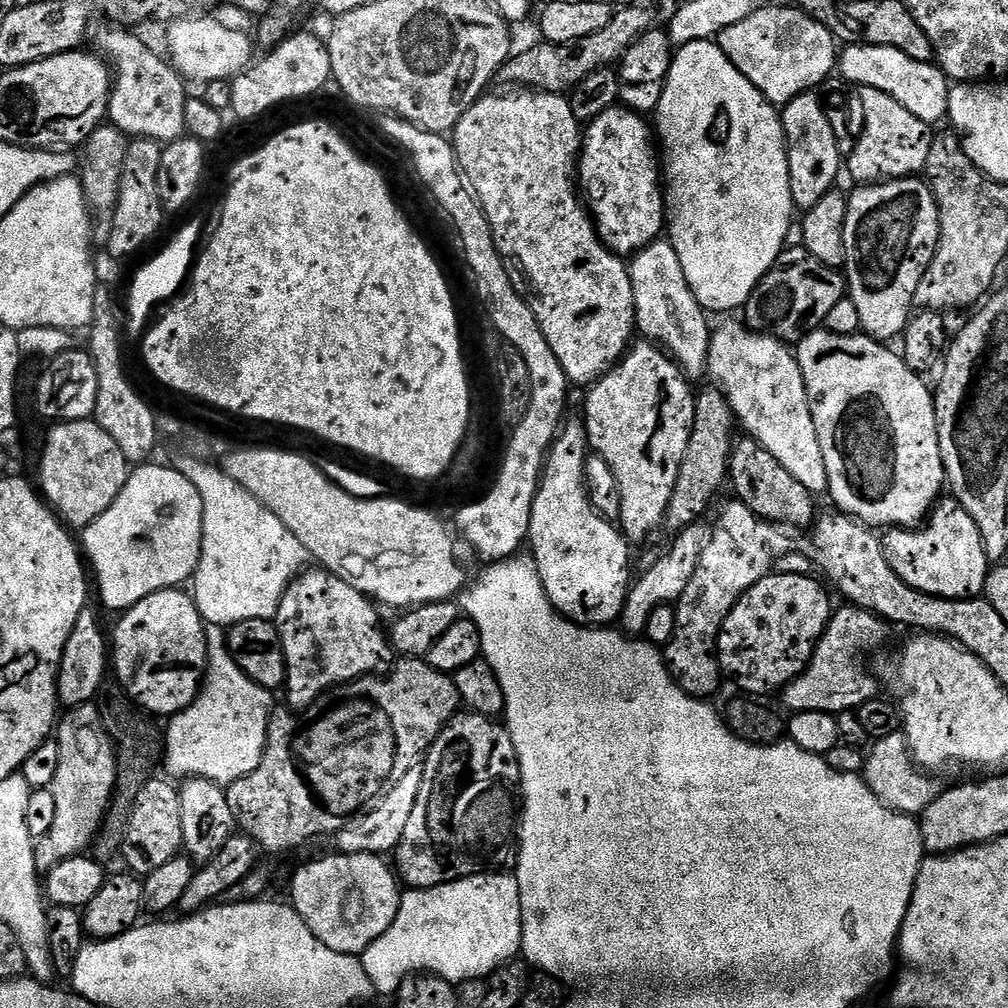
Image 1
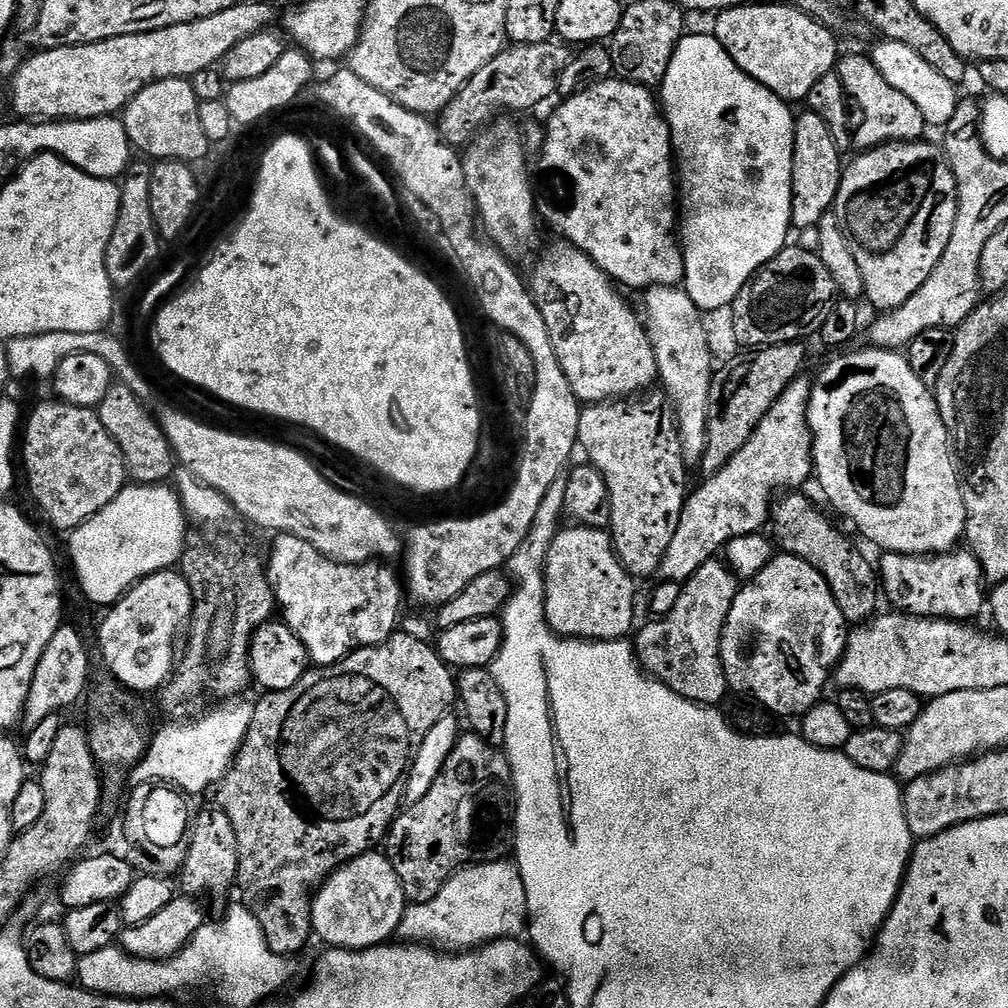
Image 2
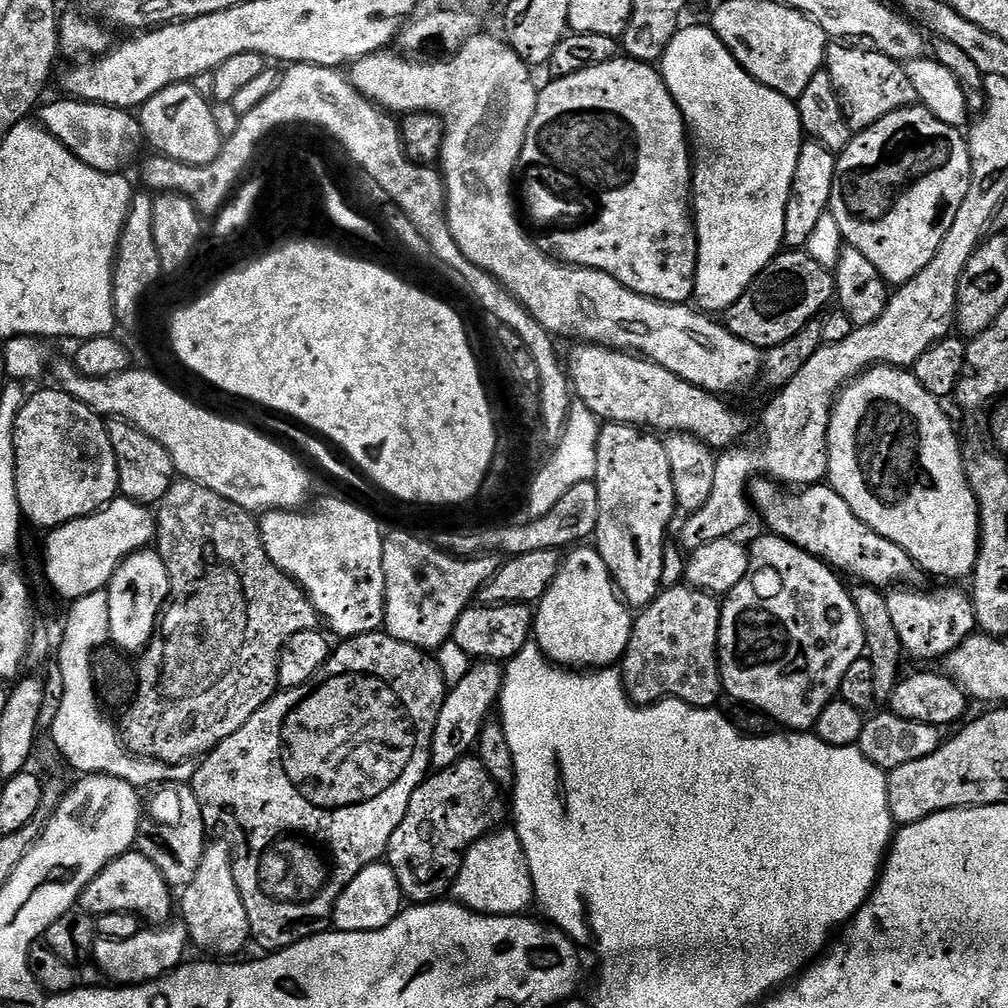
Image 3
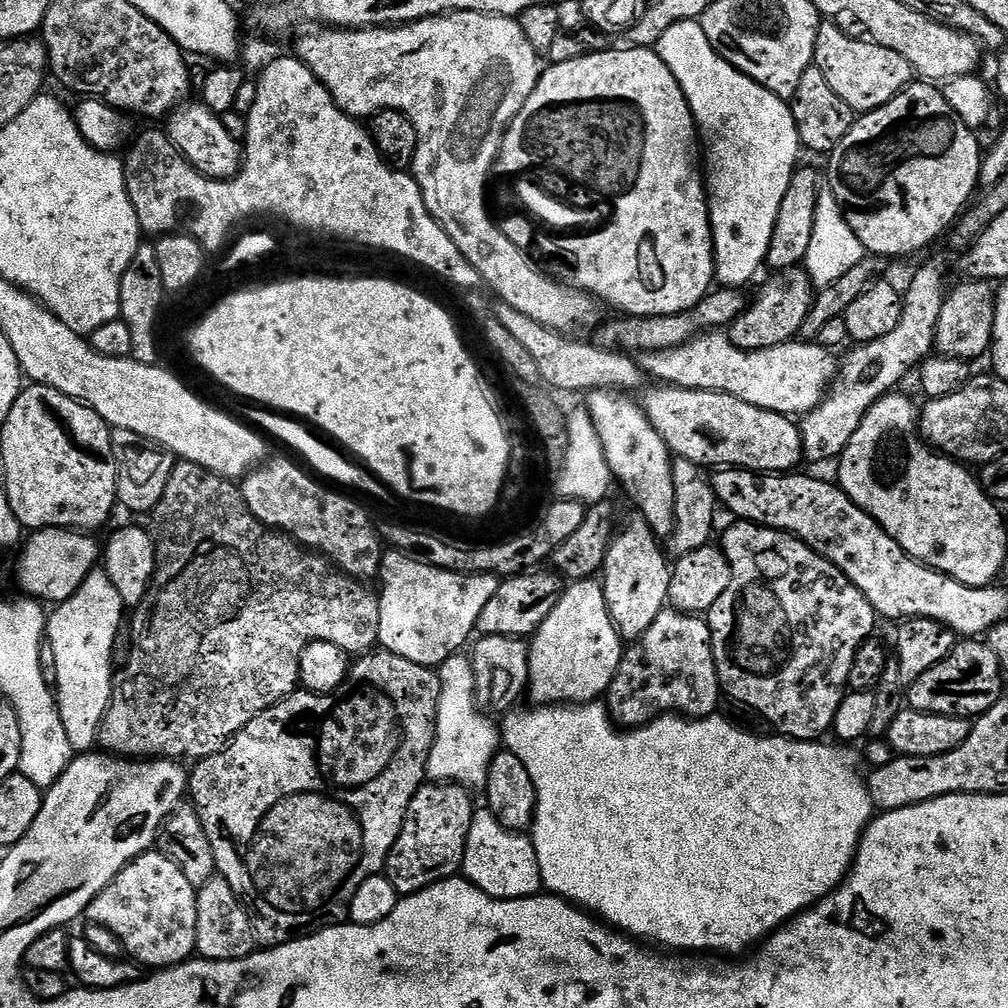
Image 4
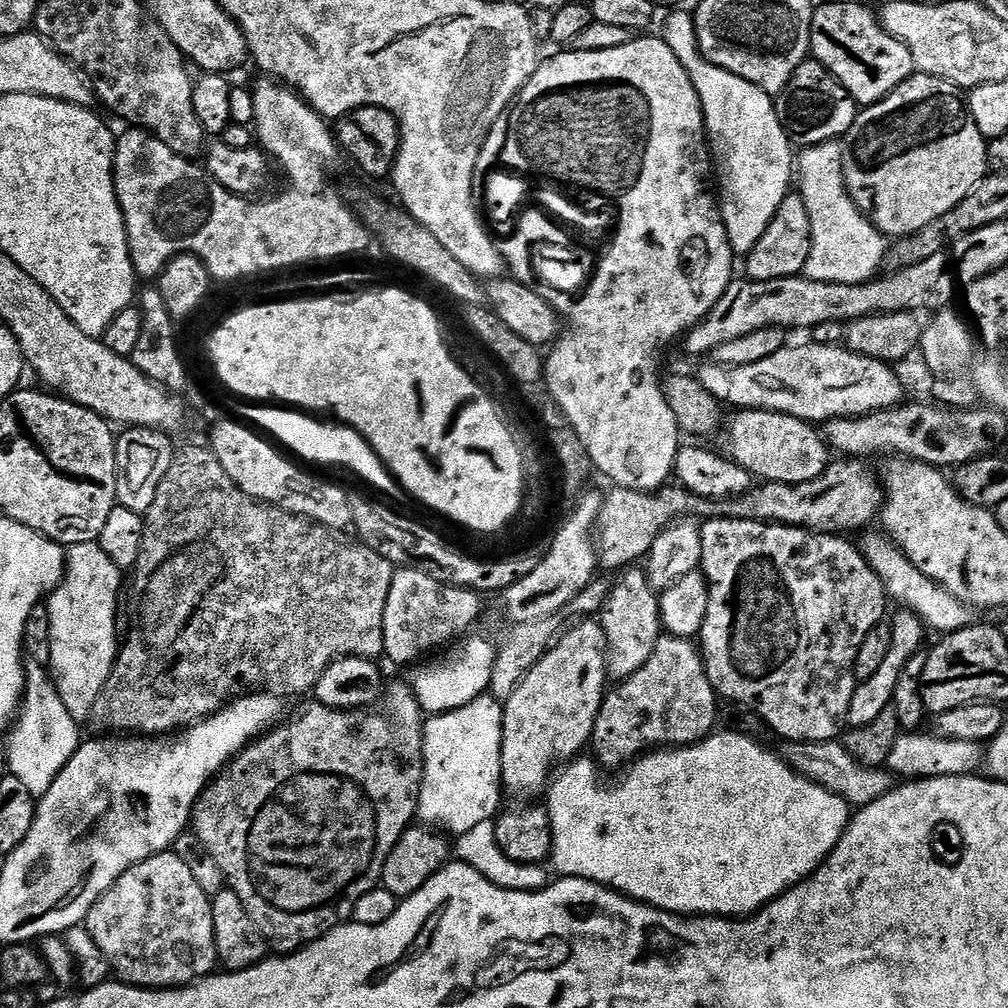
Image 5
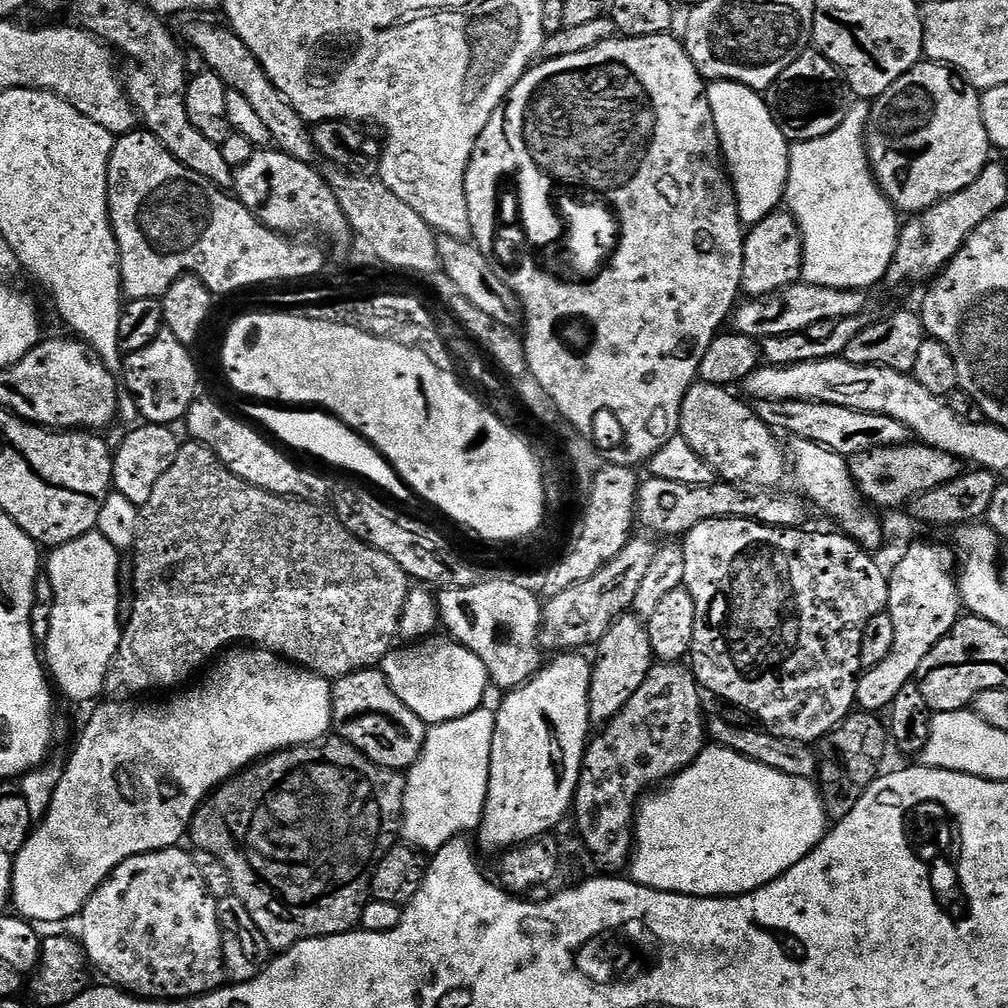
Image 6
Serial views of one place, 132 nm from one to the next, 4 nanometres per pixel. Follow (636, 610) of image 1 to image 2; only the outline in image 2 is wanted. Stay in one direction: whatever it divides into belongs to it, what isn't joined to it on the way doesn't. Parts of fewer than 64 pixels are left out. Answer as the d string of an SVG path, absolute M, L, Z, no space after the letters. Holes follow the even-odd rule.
M801 374L786 386L762 422L758 422L746 446L742 446L718 474L707 477L703 481L705 484L685 499L678 530L674 538L670 538L670 547L660 563L661 581L683 585L704 563L723 553L732 539L759 533L769 523L770 505L774 500L772 492L800 490L807 480L813 479L812 431L808 425L812 380L806 377Z

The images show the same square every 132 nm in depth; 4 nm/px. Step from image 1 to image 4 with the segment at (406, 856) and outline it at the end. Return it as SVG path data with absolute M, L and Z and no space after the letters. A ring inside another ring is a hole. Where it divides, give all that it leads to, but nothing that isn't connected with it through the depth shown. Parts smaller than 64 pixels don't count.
M428 782L416 791L386 865L388 880L401 897L414 896L438 882L451 880L463 869L466 838L470 834L470 822L474 811L472 796L473 793L469 789L447 782Z

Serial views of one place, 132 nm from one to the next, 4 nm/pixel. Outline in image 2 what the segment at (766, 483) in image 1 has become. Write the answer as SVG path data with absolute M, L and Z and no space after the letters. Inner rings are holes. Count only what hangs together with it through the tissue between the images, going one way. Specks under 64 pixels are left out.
M792 490L787 494L781 495L779 499L771 505L770 529L772 528L773 532L771 532L771 535L774 537L779 551L789 556L802 558L802 562L810 562L810 566L814 566L814 570L818 570L818 574L822 574L822 578L826 578L826 582L834 594L834 602L838 602L838 608L842 610L842 614L848 621L871 621L873 617L877 615L878 609L876 609L876 607L879 606L880 600L882 604L882 585L873 561L871 564L871 562L812 505L811 498L803 496L804 494L803 491Z

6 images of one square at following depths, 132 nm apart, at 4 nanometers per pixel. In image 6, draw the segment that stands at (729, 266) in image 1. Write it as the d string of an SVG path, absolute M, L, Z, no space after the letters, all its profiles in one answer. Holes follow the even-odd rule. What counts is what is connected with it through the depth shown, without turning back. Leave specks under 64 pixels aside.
M713 80L707 85L708 101L714 118L716 133L720 139L722 159L727 167L728 175L732 182L732 188L736 192L736 205L740 222L745 226L751 226L762 222L771 212L781 207L788 187L788 153L790 141L782 134L778 122L772 117L772 109L769 101L764 100L759 91L748 88L733 80Z

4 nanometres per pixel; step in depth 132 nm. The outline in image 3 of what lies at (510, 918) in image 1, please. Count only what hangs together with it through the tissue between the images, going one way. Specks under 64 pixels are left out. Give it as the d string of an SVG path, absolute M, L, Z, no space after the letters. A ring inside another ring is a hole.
M504 826L489 831L488 835L476 841L464 854L458 878L452 884L450 896L455 903L463 904L472 912L481 912L484 916L518 916L529 911L536 899L534 882L526 858L526 850L518 838L515 827Z

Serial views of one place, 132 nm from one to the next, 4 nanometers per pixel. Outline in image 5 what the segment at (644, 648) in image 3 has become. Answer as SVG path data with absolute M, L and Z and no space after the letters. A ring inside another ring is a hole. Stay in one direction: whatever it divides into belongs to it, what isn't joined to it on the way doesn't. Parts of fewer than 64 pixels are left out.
M661 635L658 646L654 646L654 654L650 654L650 659L646 661L646 666L630 674L630 678L617 683L615 687L613 692L611 689L605 695L590 741L590 752L593 752L591 755L598 761L601 769L620 770L629 762L653 750L699 744L701 740L713 735L717 727L715 724L718 697L706 674L701 649L689 637Z

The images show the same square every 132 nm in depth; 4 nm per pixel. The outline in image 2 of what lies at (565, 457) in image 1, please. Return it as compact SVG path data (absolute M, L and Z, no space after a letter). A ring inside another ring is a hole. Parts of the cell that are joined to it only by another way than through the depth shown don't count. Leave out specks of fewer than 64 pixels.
M561 527L544 562L544 613L548 625L557 636L565 638L625 639L636 620L636 588L632 584L633 577L620 565L607 531Z

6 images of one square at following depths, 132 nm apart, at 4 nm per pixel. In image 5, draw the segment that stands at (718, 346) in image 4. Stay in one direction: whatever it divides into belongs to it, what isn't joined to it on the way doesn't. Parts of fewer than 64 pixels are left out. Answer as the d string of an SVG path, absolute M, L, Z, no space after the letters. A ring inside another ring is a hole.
M805 342L797 348L786 346L778 350L778 354L770 354L770 358L762 358L762 362L754 362L750 366L724 368L721 364L708 362L698 372L698 379L721 405L733 404L733 409L736 410L761 408L763 412L781 412L799 420L827 422L840 416L867 416L870 412L897 407L905 399L904 388L892 368L895 367L891 363L859 356L857 352L849 352L844 346Z

